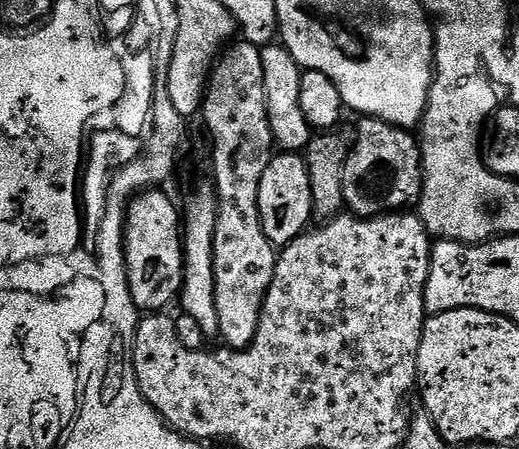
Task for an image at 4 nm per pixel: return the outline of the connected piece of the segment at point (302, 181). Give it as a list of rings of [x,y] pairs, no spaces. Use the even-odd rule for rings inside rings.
[[[277,152],[263,171],[263,180],[259,180],[259,220],[263,224],[263,232],[267,240],[271,240],[274,246],[283,248],[289,242],[294,242],[301,234],[310,229],[314,221],[313,196],[311,192],[311,176],[309,165],[304,157],[297,152]]]

